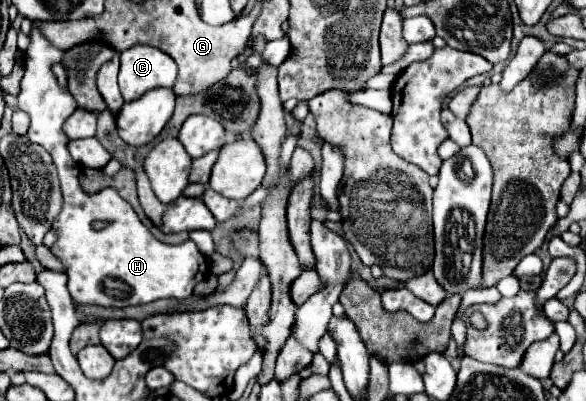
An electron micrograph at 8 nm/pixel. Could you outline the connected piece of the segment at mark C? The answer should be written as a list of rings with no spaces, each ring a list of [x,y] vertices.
[[[137,44],[121,54],[119,88],[125,102],[137,100],[153,88],[173,88],[175,78],[175,60],[159,48]]]

